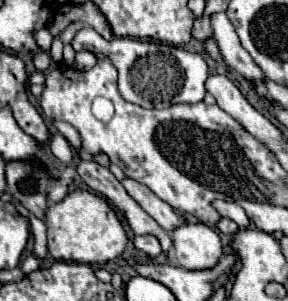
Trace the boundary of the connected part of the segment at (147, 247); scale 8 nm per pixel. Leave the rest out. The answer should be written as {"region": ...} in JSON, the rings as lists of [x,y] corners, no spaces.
{"region":[[[144,235],[144,237],[134,237],[134,247],[138,249],[138,251],[142,251],[142,253],[146,253],[150,259],[156,259],[160,253],[162,253],[162,249],[160,249],[160,243],[158,243],[158,239],[154,237],[154,235]]]}

